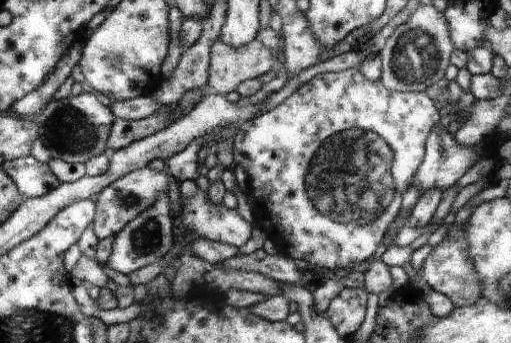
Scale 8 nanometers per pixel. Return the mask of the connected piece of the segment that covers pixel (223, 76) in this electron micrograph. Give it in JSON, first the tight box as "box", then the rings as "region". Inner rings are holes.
{"box":[208,38,281,95],"region":[[[258,38],[244,46],[228,46],[220,39],[211,46],[208,82],[216,95],[226,95],[237,90],[245,80],[255,79],[272,68],[281,50],[272,52]]]}

